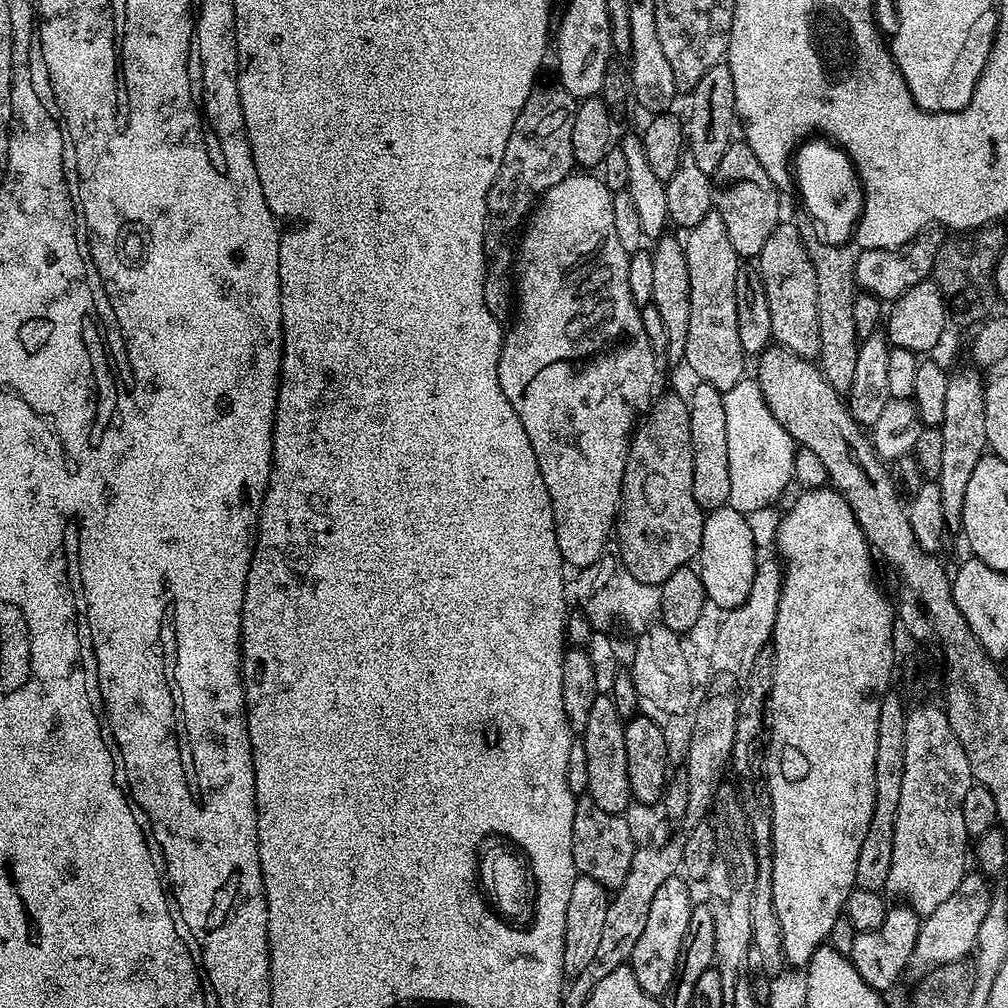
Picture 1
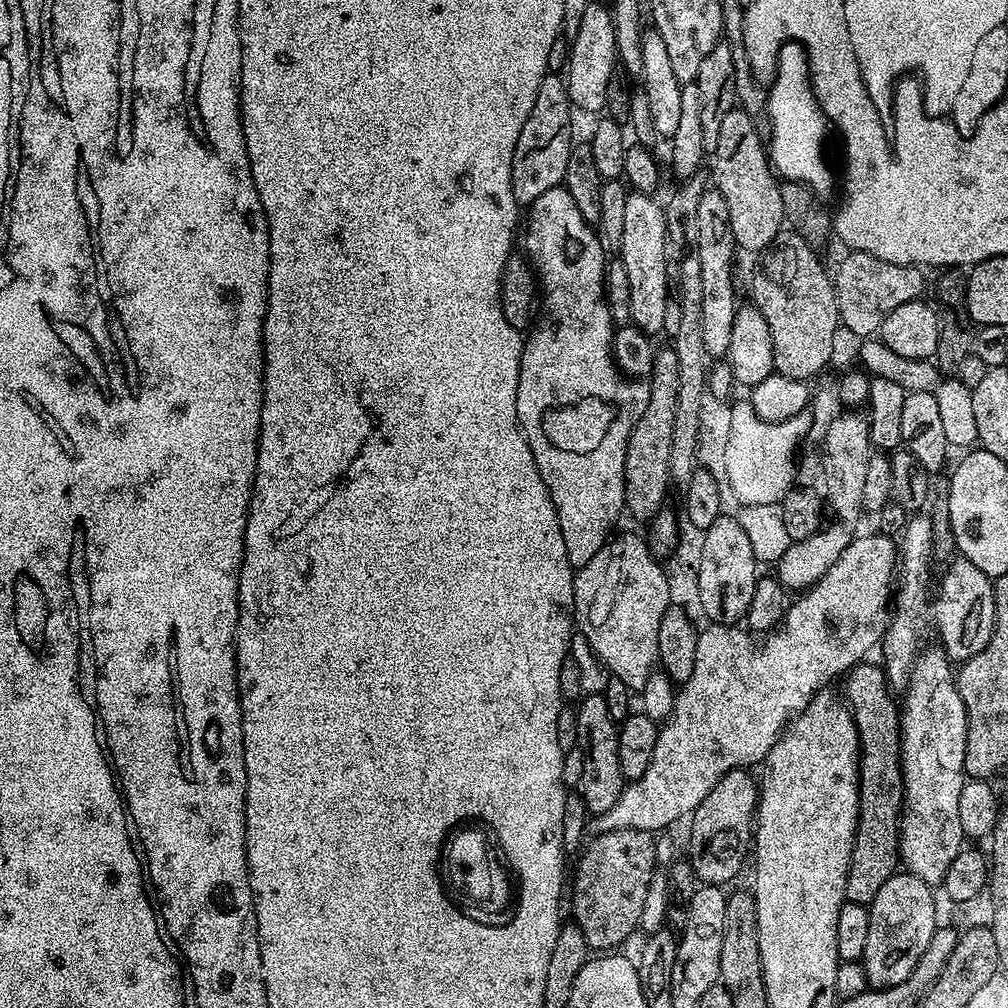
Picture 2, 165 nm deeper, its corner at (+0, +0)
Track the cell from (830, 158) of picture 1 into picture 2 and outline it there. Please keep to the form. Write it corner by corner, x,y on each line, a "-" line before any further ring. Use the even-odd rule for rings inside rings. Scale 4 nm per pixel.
796,40
785,41
779,48
775,74
768,86
767,113
772,132
769,161
776,174
785,181
804,183
817,196
830,193
834,174
826,152
828,124
813,92
808,52

